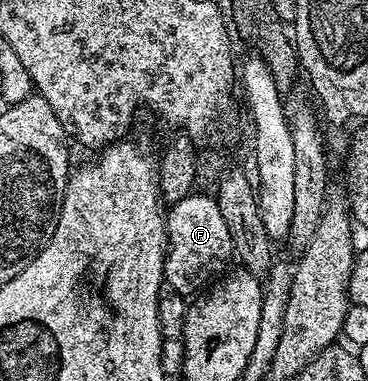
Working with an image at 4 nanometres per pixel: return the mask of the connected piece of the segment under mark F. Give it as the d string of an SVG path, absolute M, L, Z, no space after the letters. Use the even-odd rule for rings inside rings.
M199 191L169 206L166 243L164 281L173 292L183 295L194 295L205 290L211 282L221 278L231 268L230 261L232 265L235 260L232 235L228 232L228 223L224 223L224 215L220 215L217 200L213 196L205 197Z

